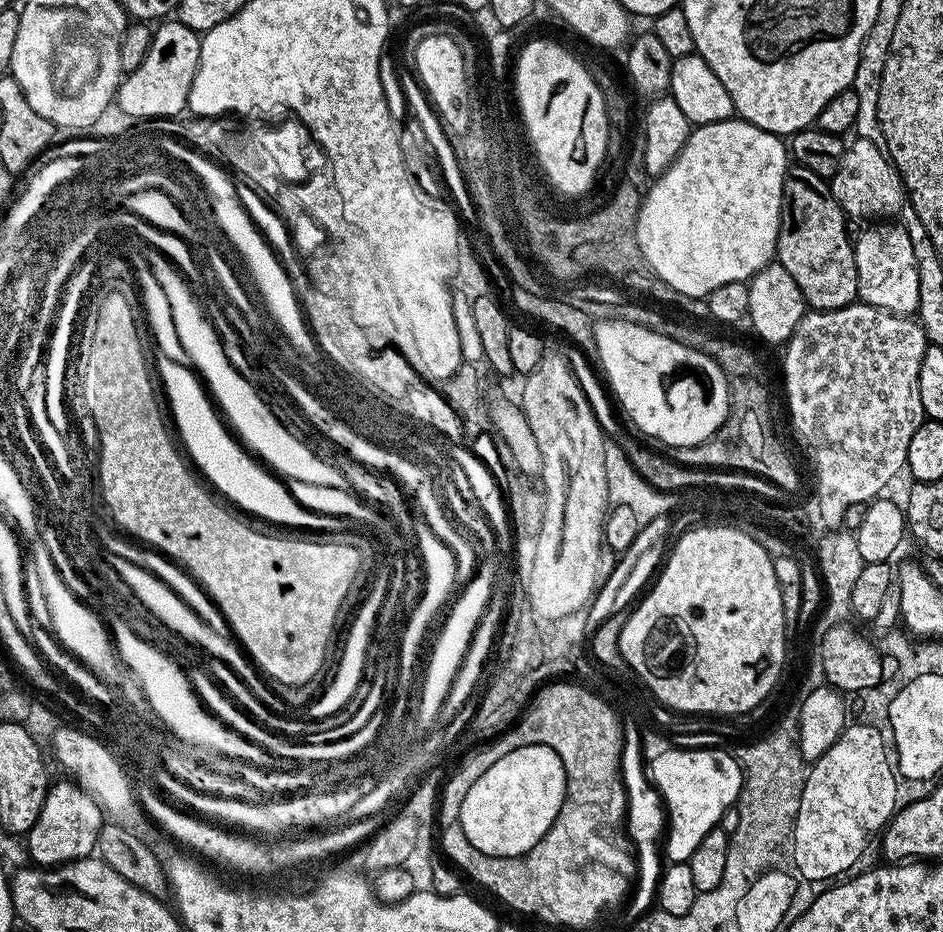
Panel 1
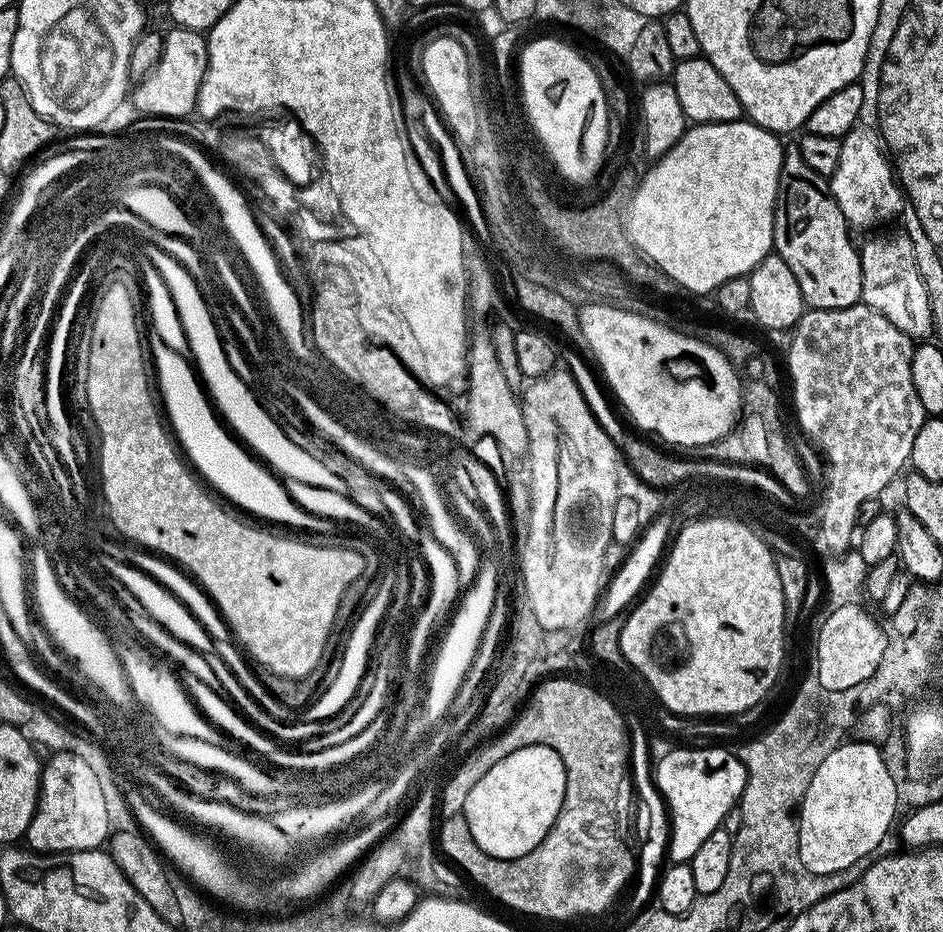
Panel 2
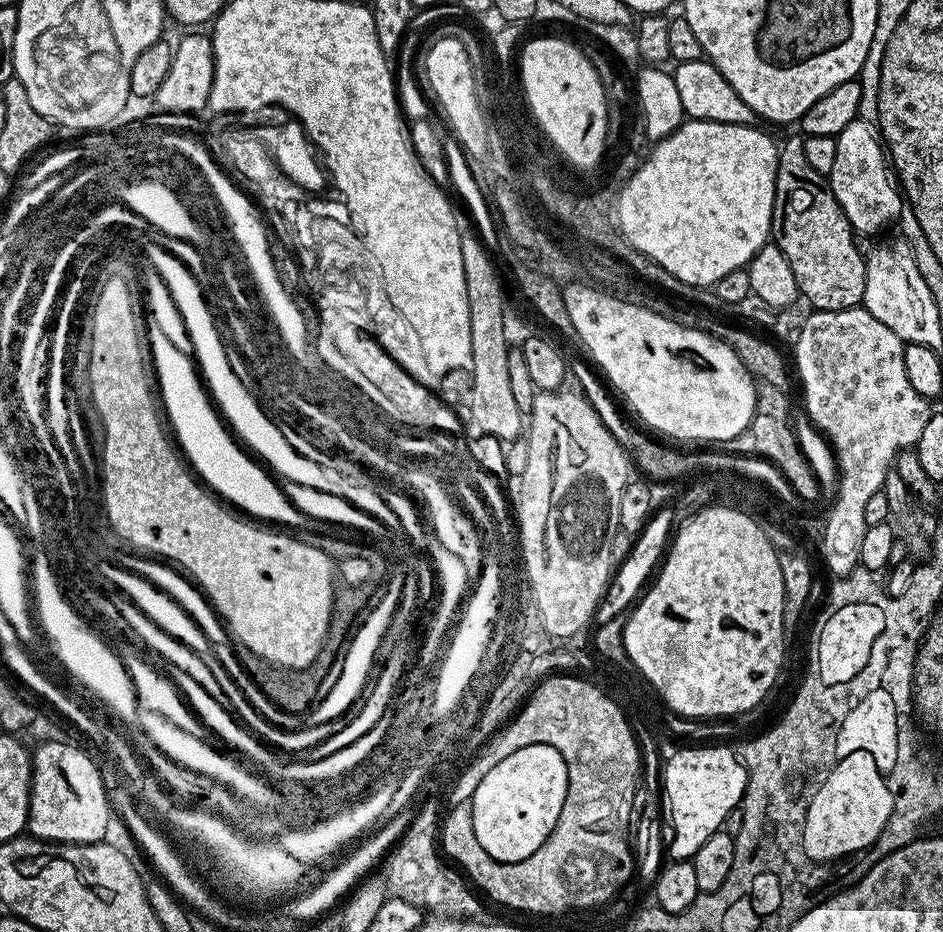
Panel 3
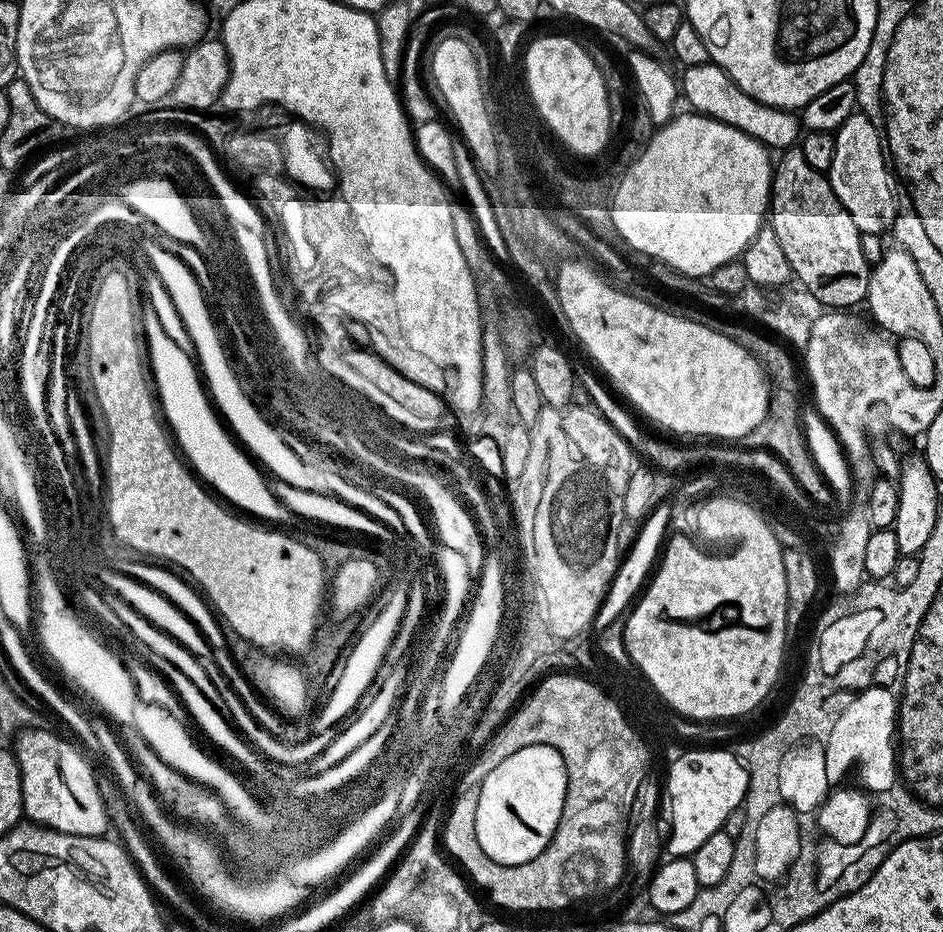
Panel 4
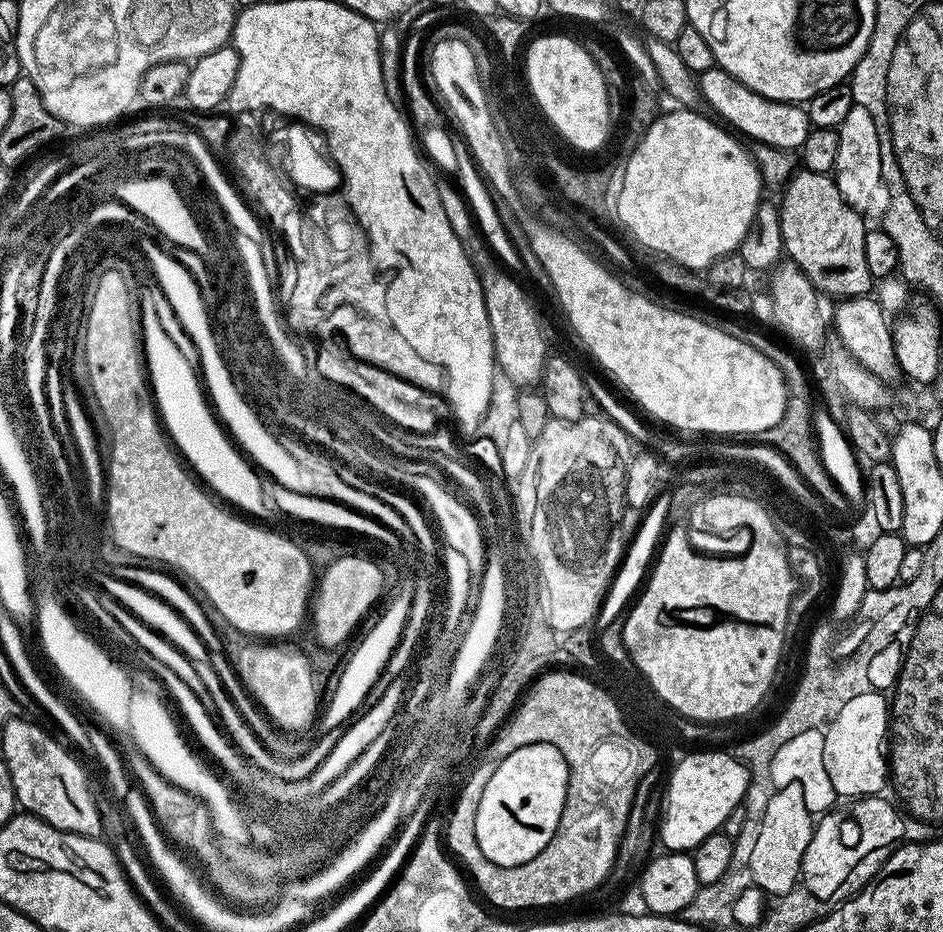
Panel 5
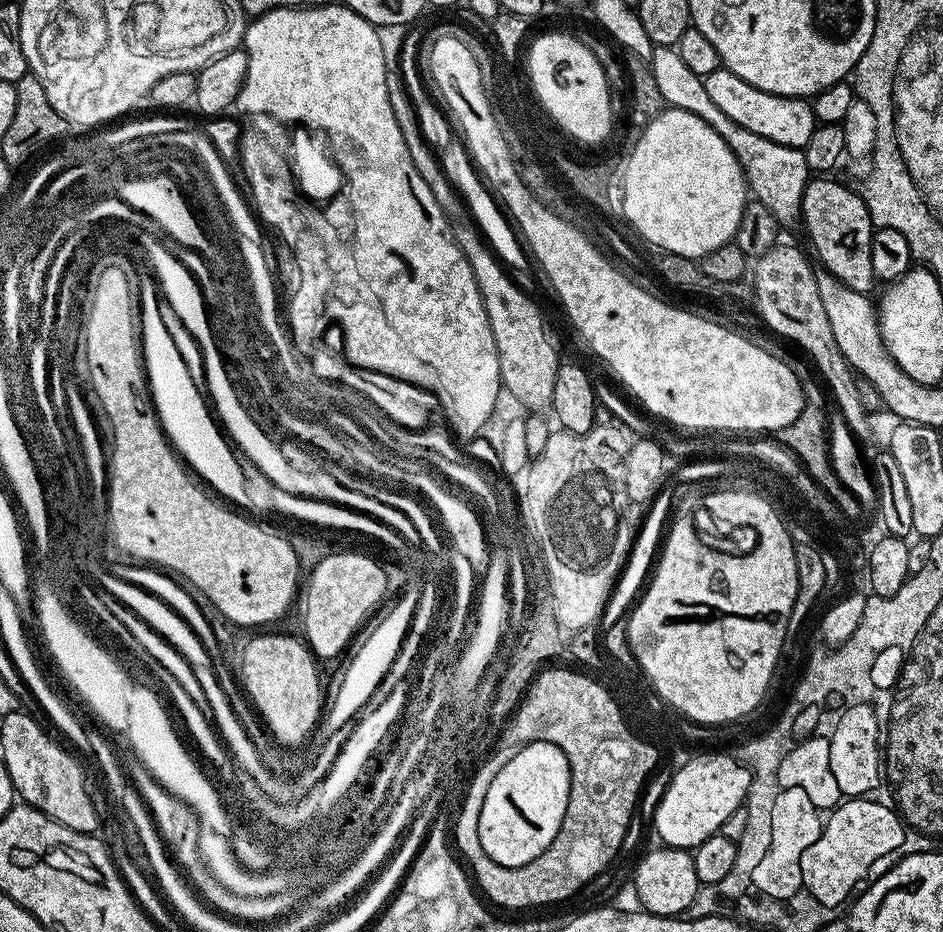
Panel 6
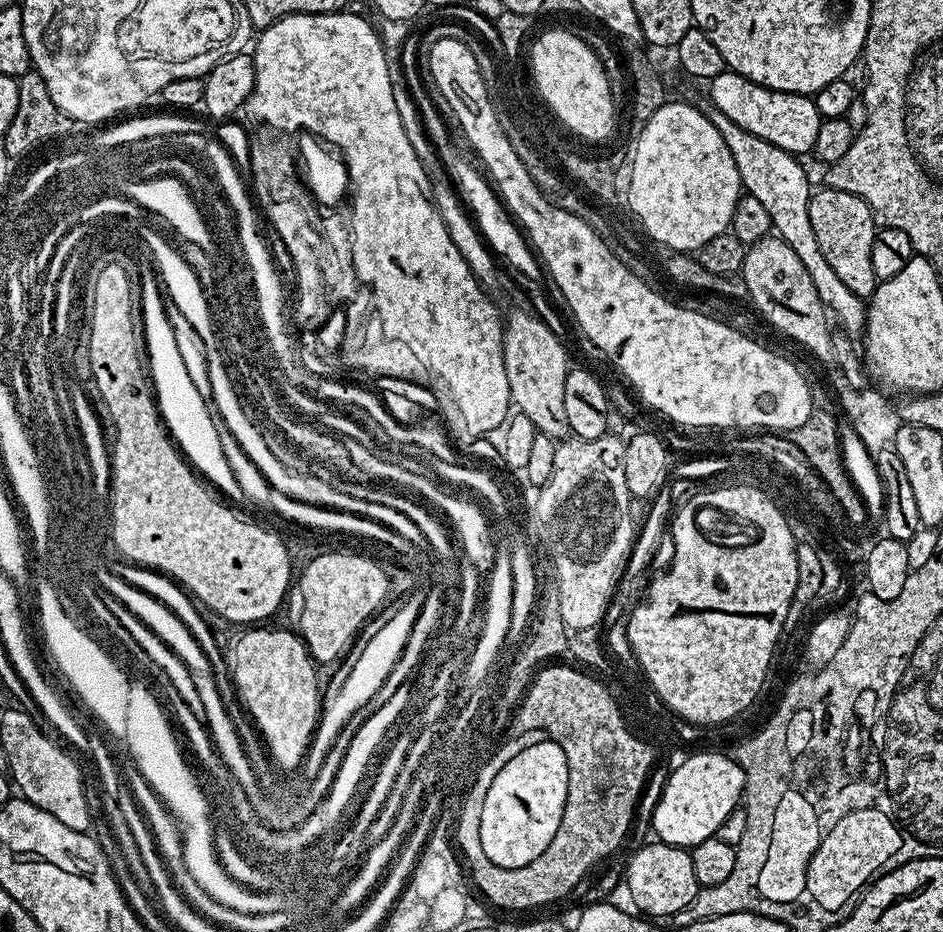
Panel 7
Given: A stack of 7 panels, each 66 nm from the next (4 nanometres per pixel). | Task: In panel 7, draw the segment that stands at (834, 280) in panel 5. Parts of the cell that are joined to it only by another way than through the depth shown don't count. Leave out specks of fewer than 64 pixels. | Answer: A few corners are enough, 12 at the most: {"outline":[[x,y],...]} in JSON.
{"outline":[[846,190],[811,193],[810,223],[831,269],[870,298],[877,226]]}

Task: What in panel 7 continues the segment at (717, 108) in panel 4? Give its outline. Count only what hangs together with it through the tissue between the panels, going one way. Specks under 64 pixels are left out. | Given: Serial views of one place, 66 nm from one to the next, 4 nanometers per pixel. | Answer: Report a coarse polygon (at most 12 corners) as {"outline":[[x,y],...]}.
{"outline":[[725,70],[710,103],[742,130],[793,154],[812,152],[820,111]]}

